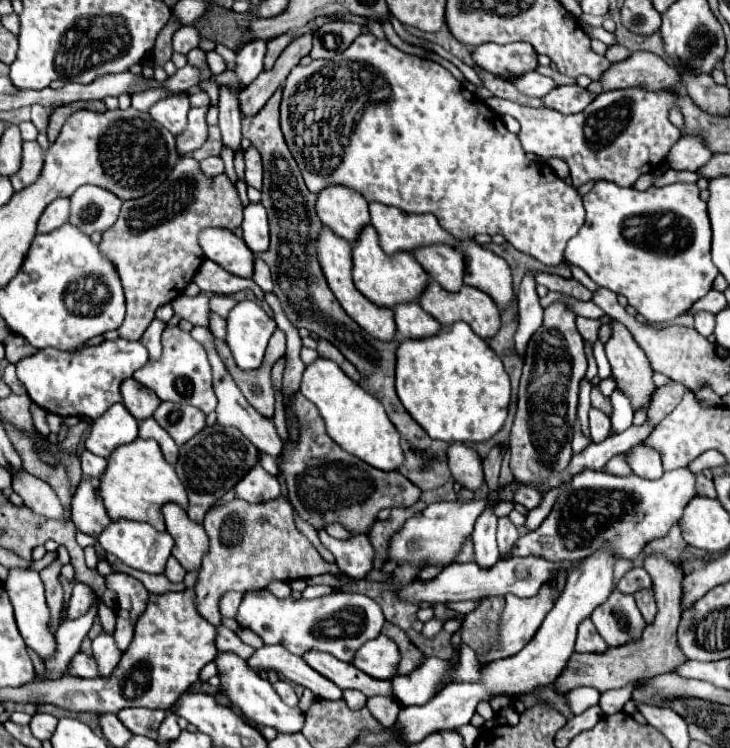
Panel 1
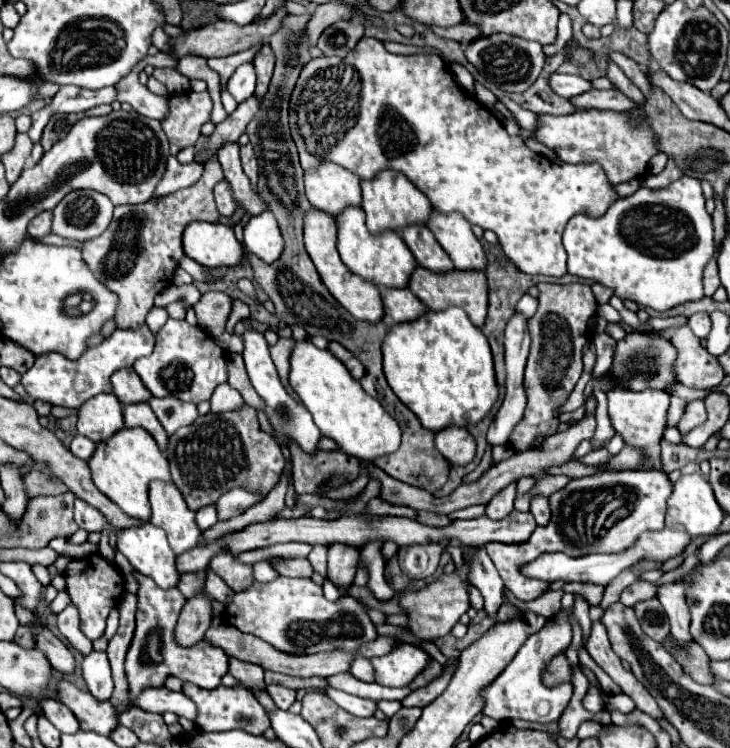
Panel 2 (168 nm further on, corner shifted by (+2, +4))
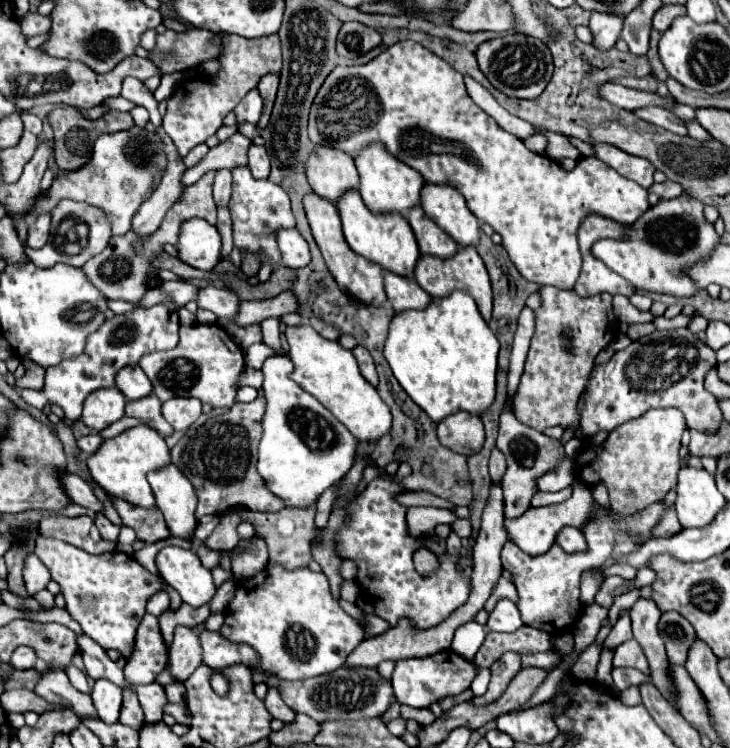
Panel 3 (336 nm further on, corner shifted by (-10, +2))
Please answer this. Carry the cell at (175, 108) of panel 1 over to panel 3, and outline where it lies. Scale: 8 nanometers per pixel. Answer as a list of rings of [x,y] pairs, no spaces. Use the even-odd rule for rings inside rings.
[[[124,81],[124,99],[148,109],[150,121],[152,121],[154,127],[162,125],[162,115],[158,111],[158,101],[154,99],[152,91],[142,81]]]

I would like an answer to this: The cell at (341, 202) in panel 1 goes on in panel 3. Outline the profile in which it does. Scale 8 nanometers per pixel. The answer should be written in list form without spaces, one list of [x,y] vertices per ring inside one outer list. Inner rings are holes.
[[[316,147],[312,151],[312,155],[306,161],[306,175],[308,175],[308,181],[314,189],[314,193],[332,203],[336,203],[348,189],[358,189],[358,185],[360,185],[360,175],[354,165],[354,159],[348,153],[342,153],[332,147]]]

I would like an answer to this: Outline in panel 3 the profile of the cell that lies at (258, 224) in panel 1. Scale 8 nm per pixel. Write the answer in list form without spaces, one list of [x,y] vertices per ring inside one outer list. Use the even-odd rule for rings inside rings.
[[[280,229],[280,233],[276,235],[276,241],[280,245],[280,257],[286,267],[300,269],[310,263],[308,243],[296,229]]]

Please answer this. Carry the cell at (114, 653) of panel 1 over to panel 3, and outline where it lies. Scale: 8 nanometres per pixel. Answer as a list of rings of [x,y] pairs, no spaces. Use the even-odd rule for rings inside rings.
[[[104,679],[96,681],[94,691],[92,691],[92,701],[98,711],[98,717],[104,723],[118,721],[118,713],[120,713],[120,705],[122,705],[122,689],[116,689],[116,685],[112,685],[112,681],[104,681]]]

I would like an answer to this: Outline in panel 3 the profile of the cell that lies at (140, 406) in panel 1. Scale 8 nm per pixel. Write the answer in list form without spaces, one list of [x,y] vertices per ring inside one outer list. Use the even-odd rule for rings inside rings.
[[[138,365],[120,369],[116,375],[116,387],[124,393],[126,399],[144,399],[152,393],[152,383]]]

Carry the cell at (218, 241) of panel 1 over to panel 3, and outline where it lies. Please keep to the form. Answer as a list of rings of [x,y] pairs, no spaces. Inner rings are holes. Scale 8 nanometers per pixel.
[[[204,219],[184,221],[176,249],[184,263],[202,271],[212,271],[220,263],[220,233]]]

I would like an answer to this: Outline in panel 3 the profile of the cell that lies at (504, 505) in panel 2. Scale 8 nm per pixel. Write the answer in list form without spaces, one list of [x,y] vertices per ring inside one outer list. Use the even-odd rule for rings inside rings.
[[[504,411],[500,415],[500,433],[498,433],[496,447],[508,459],[508,469],[506,469],[506,475],[500,483],[502,491],[504,491],[504,517],[514,519],[531,506],[530,499],[538,491],[536,479],[552,469],[556,469],[566,459],[566,453],[564,453],[564,445],[560,439],[552,439],[544,433],[528,429],[526,425],[516,421],[512,411]]]

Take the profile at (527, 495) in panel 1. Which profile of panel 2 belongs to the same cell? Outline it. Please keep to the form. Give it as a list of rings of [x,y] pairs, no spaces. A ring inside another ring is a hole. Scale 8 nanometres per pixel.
[[[534,497],[534,499],[532,499],[530,513],[536,517],[536,523],[538,523],[540,527],[548,525],[548,521],[550,521],[550,505],[548,505],[548,499],[544,499],[544,497]]]

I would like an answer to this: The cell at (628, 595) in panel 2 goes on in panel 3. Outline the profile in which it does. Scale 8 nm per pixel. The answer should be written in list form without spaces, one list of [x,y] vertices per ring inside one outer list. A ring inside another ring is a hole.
[[[640,597],[634,607],[630,609],[630,617],[632,617],[632,631],[634,631],[634,639],[640,643],[640,647],[644,649],[648,663],[650,663],[650,671],[652,671],[652,681],[654,685],[662,691],[664,697],[670,699],[670,681],[668,681],[668,657],[666,657],[666,649],[664,649],[664,641],[658,635],[658,619],[660,619],[660,609],[656,609],[656,603],[652,599],[644,599]]]

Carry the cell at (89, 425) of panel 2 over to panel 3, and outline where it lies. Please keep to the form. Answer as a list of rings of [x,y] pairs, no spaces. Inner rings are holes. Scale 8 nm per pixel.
[[[116,387],[98,389],[86,397],[80,419],[90,429],[102,431],[110,423],[124,417],[124,407],[126,407],[126,399],[122,397],[122,393]]]

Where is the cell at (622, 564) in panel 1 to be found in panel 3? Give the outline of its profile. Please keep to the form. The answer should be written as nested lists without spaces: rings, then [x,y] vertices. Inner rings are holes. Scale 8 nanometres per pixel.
[[[606,623],[606,625],[600,629],[600,633],[598,633],[596,643],[590,645],[584,655],[578,657],[578,661],[574,663],[574,667],[571,669],[571,674],[577,678],[577,680],[587,681],[595,679],[598,659],[600,659],[600,651],[602,651],[602,641],[608,637],[610,631],[611,627]]]

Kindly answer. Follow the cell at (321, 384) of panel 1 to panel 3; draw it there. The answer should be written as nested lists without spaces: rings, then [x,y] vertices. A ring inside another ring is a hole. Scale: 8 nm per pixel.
[[[300,325],[300,327],[286,327],[286,339],[288,339],[288,357],[294,363],[294,373],[292,379],[312,397],[316,397],[360,443],[376,443],[380,437],[384,437],[384,433],[388,433],[388,429],[392,429],[392,415],[388,405],[380,399],[378,391],[360,375],[360,369],[356,365],[356,359],[352,355],[352,351],[342,349],[336,341],[328,341],[324,337],[320,337],[310,325]]]

